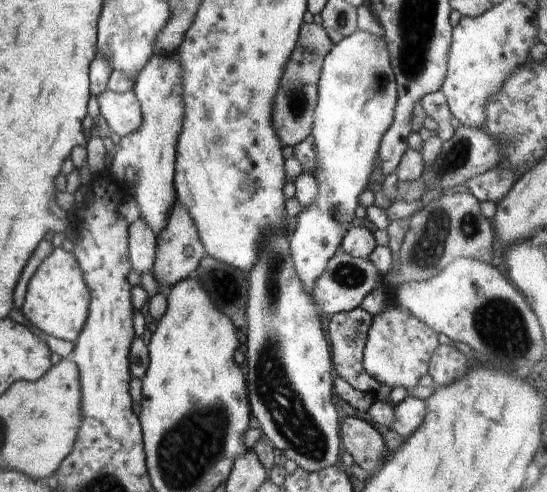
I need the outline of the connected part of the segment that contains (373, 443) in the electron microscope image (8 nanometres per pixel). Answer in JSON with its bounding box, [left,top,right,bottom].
[341,417,389,474]

